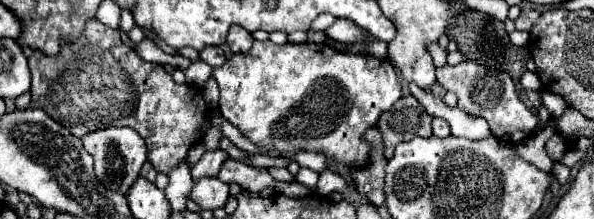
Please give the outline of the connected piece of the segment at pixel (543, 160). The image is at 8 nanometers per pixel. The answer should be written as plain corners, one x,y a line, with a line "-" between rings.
546,127
546,129
542,129
542,133
538,133
534,137
528,137
524,141
512,145
512,147
520,157
524,157
524,161
536,165
542,171
550,171
552,169
552,159
546,155
544,145
552,135
554,135
554,129

